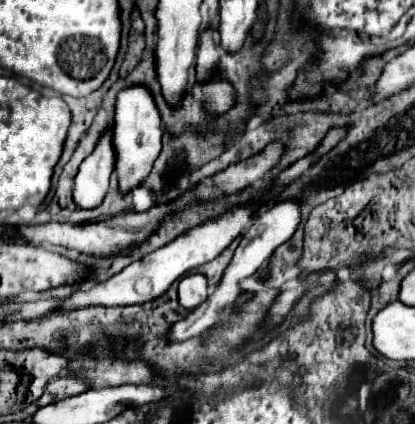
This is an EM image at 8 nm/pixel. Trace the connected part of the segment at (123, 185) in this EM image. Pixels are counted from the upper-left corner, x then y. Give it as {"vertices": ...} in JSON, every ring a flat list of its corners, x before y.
{"vertices":[[136,84,118,92,112,136,114,136,114,148,116,148,116,168,118,168,120,190,126,192,140,186,140,182,146,178,146,172,150,172,150,164,158,158,158,152,162,148,162,142,160,142,162,120,148,86]]}

